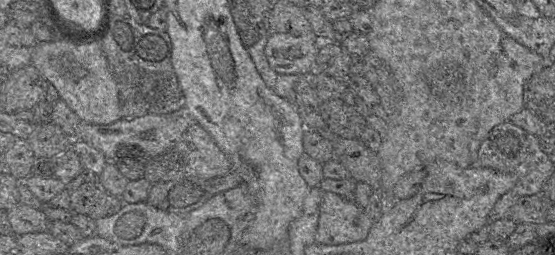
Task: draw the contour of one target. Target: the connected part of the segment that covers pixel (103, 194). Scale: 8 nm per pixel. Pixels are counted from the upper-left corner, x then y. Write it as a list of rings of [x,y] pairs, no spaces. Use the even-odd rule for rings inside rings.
[[[83,169],[74,179],[64,182],[73,214],[98,220],[116,214],[124,204],[121,197],[111,195],[104,188],[100,175],[90,170]]]

